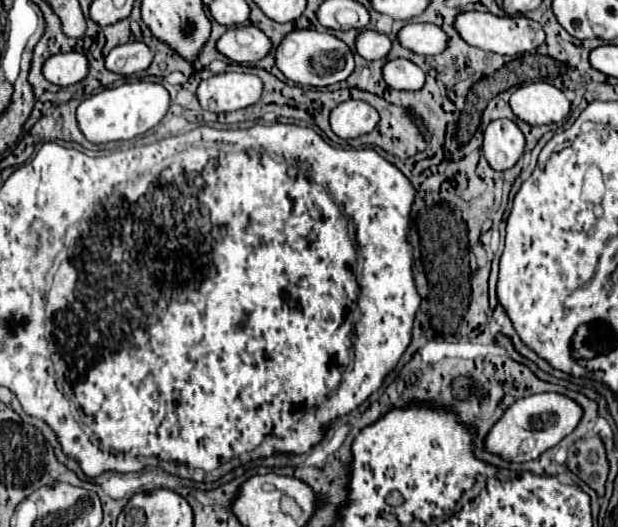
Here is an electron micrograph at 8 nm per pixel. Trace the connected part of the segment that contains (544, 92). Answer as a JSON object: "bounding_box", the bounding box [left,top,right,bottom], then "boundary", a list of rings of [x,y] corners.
{"bounding_box":[509,83,571,127],"boundary":[[[531,83],[519,87],[511,95],[509,105],[513,113],[531,127],[559,123],[569,115],[571,107],[565,93],[549,83]]]}

